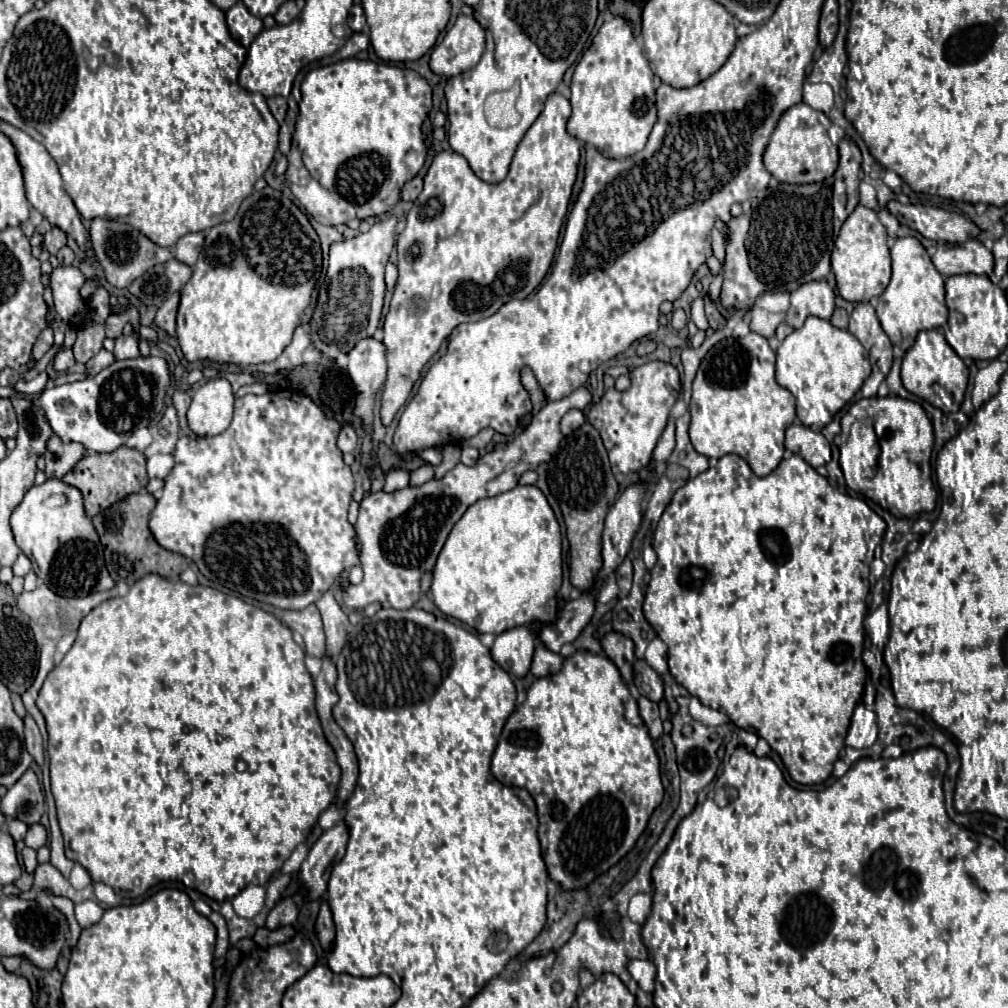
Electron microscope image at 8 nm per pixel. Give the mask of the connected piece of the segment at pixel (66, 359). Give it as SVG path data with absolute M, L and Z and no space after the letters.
M60 349L60 351L56 353L56 357L54 357L54 369L56 369L58 373L62 373L62 371L66 371L66 369L72 367L72 365L74 365L72 349Z

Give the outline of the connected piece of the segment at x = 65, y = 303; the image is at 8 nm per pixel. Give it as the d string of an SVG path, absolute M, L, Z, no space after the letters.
M54 267L50 273L50 287L56 313L68 323L82 323L88 319L86 303L80 297L84 275L76 267Z

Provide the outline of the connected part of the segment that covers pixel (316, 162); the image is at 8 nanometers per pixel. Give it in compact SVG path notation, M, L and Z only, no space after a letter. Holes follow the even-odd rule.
M344 59L310 71L302 81L301 95L286 169L286 181L294 197L318 223L332 227L348 223L350 219L368 219L392 211L400 201L404 183L416 177L426 161L422 123L432 111L432 89L426 79L412 69L396 65ZM390 175L392 189L386 189Z

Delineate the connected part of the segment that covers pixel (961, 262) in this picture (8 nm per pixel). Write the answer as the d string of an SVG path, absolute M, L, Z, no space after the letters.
M974 237L966 239L960 245L940 245L932 253L932 263L942 277L960 273L990 275L994 269L992 253Z

